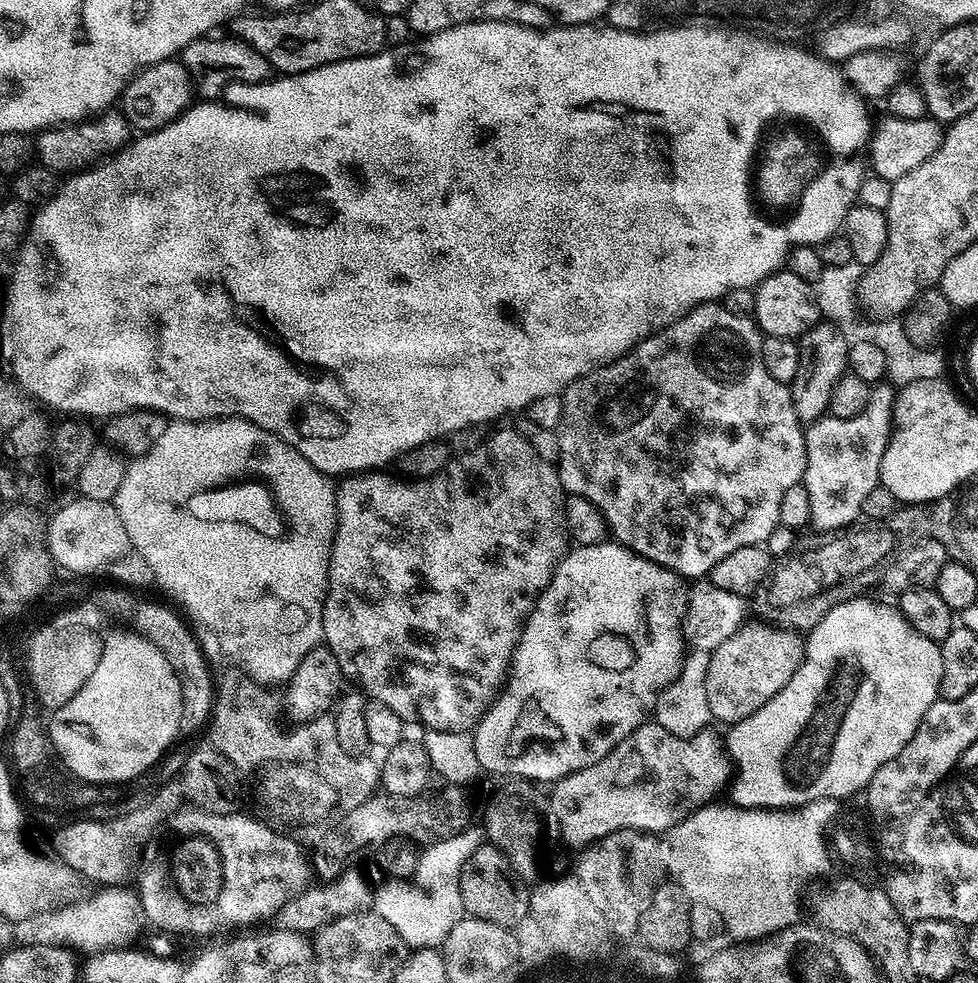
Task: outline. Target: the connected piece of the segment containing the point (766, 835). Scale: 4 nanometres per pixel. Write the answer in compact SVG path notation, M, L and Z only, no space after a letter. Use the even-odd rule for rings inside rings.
M816 800L813 804L791 810L716 807L698 808L691 816L668 829L666 868L671 879L679 884L689 901L718 910L724 923L724 932L732 935L733 941L755 942L771 936L773 932L792 927L801 919L800 891L815 876L824 876L828 872L830 848L826 843L826 833L837 819L837 801Z

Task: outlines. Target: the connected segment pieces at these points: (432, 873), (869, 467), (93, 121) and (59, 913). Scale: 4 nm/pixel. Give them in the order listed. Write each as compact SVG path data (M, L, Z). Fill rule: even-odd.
M469 826L463 832L456 832L452 836L446 836L443 840L433 840L419 853L416 873L411 879L397 879L395 882L387 882L388 884L375 889L375 912L382 918L386 918L386 922L390 922L390 926L394 926L394 930L398 930L398 934L403 938L405 945L409 949L439 949L443 945L445 938L450 934L450 930L454 930L454 926L458 926L458 922L465 919L466 913L462 906L460 875L462 874L462 866L468 861L470 854L474 854L474 850L480 848L481 843L481 829L479 827L475 828L475 826Z
M881 382L869 391L868 405L862 414L854 418L825 414L805 427L806 470L802 483L806 494L810 494L813 529L832 534L853 527L859 521L856 519L861 519L866 494L881 487L880 467L892 437L892 412L896 409L897 395L895 387Z
M105 110L95 118L89 118L83 122L43 129L35 137L34 156L39 167L50 168L60 174L68 174L121 151L129 143L128 132L130 133L130 125L123 111Z
M104 886L99 889L97 896L81 899L77 903L52 910L43 917L40 932L47 943L53 946L63 946L73 950L81 948L88 954L99 954L118 948L127 948L140 932L140 927L146 924L142 915L142 900L138 895L127 892L124 886Z

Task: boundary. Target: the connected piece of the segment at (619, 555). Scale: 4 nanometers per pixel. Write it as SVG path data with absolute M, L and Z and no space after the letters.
M615 542L602 544L581 544L573 547L563 558L560 559L556 573L543 594L536 599L536 604L528 613L528 619L524 621L524 631L520 633L520 640L516 644L516 653L512 656L512 663L508 669L504 687L498 695L489 703L484 717L476 723L471 733L474 742L474 754L478 758L481 769L485 773L498 772L500 775L521 776L524 780L548 780L555 782L571 772L582 770L586 766L596 764L610 750L614 750L630 735L630 733L645 723L644 716L653 711L656 698L660 691L676 675L686 659L686 641L684 638L684 607L688 604L686 584L681 577L669 568L658 566L638 553L624 548Z

